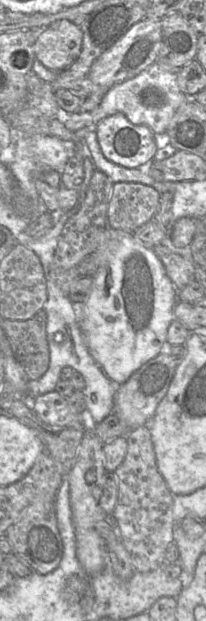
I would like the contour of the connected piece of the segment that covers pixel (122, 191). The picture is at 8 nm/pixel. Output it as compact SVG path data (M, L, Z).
M136 182L114 183L107 211L107 224L113 230L133 234L151 221L159 207L160 193Z

